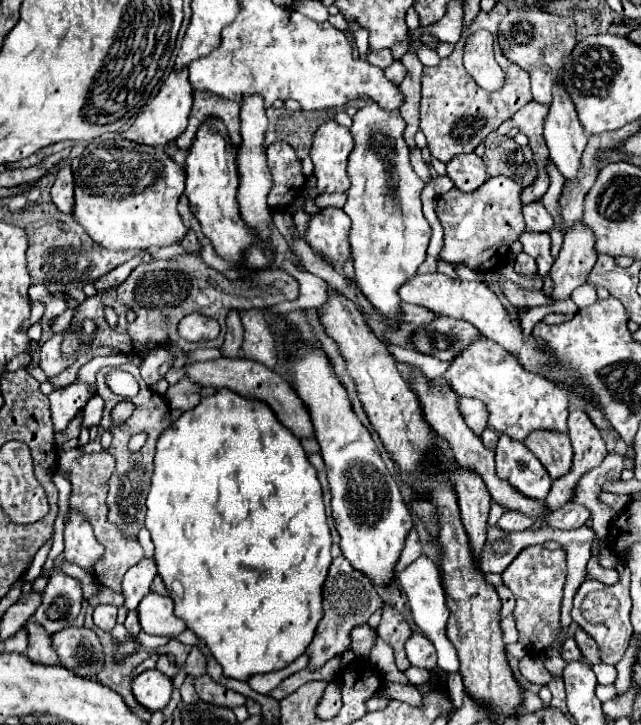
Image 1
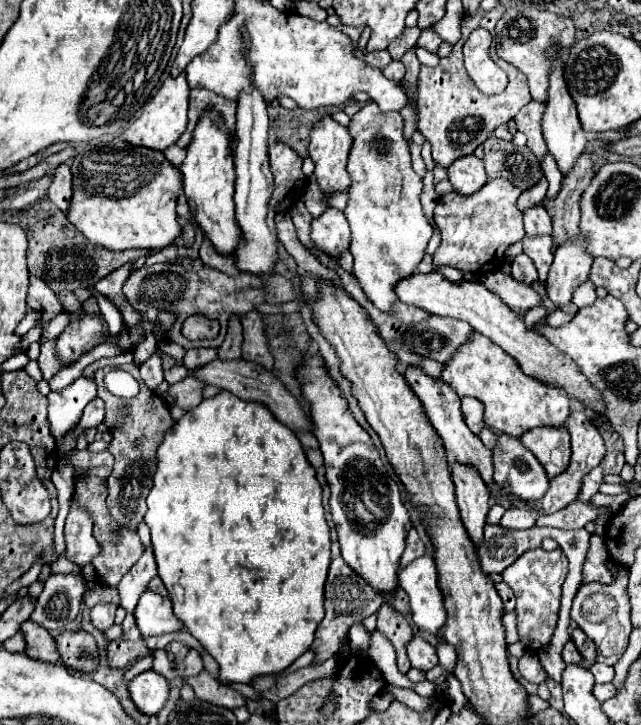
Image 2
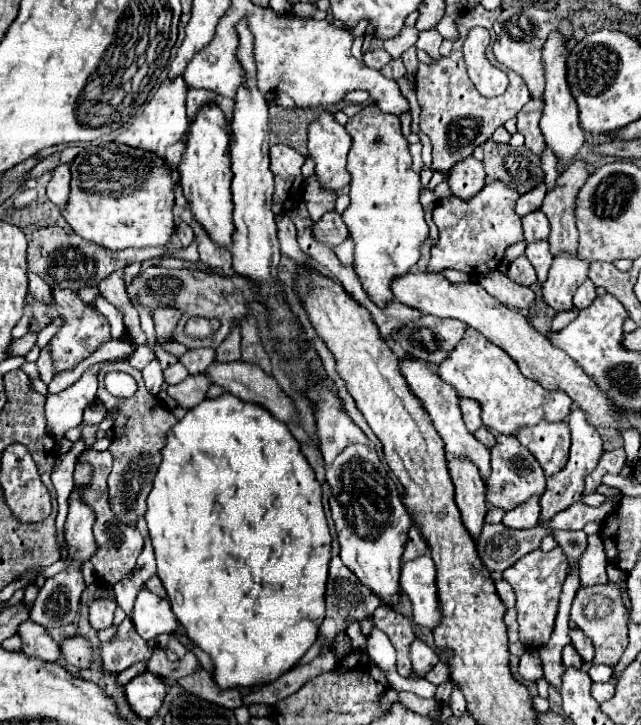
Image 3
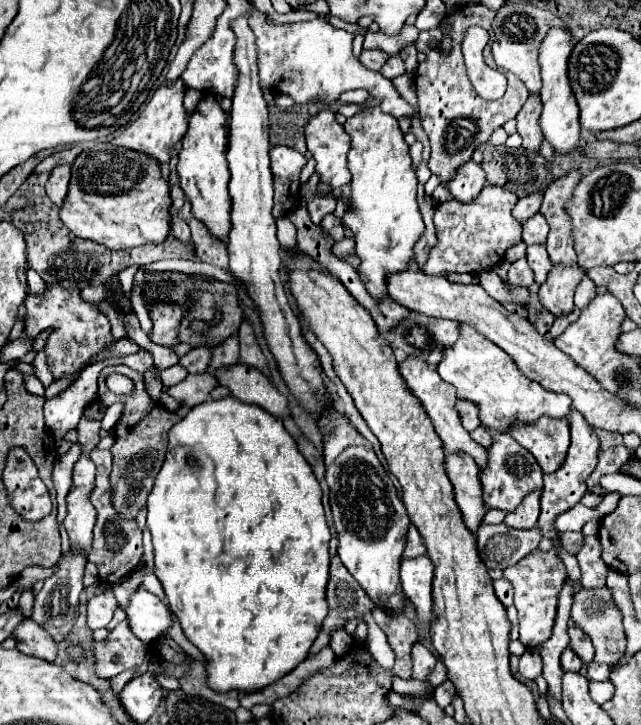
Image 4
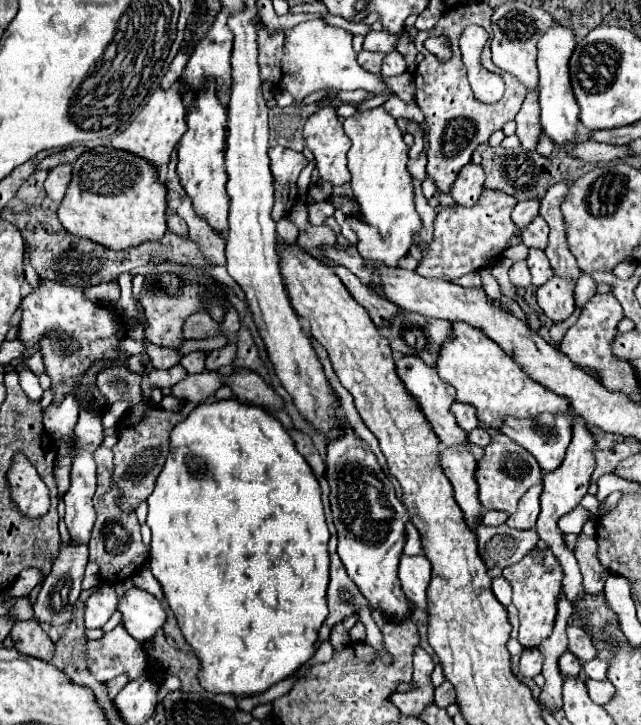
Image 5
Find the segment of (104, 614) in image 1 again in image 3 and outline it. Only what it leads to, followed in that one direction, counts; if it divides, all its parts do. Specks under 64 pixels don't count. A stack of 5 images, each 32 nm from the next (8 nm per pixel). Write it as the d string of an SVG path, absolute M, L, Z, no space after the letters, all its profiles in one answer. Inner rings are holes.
M96 600L96 602L92 602L92 606L90 606L90 624L96 630L112 626L114 610L116 610L114 600Z

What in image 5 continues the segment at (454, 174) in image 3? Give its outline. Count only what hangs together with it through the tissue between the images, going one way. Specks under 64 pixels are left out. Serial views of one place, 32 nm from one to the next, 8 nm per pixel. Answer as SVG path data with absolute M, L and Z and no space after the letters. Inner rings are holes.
M472 162L458 172L454 184L450 186L454 202L462 206L472 206L480 198L482 190L484 190L484 170L482 166L476 166Z

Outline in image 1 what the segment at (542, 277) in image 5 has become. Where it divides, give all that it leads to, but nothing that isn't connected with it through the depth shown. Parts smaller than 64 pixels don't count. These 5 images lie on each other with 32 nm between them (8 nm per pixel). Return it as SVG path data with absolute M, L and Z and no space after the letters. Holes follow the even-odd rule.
M524 230L518 240L522 242L524 252L534 256L534 260L538 262L538 272L542 276L546 276L548 270L554 264L554 258L550 254L550 236L548 236L548 232L530 232L530 230Z

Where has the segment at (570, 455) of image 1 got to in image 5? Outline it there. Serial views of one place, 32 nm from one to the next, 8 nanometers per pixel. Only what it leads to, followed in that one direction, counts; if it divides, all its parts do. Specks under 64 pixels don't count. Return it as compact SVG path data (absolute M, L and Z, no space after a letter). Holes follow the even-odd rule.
M544 414L536 420L512 418L500 430L526 448L538 460L542 472L552 472L560 466L572 438L572 422L568 416Z

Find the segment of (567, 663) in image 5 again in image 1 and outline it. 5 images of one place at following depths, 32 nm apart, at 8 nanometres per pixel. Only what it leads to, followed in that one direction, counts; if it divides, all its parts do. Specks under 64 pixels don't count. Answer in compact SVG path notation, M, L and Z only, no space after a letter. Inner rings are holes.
M568 636L566 642L562 644L562 658L564 658L566 662L572 662L572 660L580 660L580 658L582 658L582 652L580 652L574 636Z

